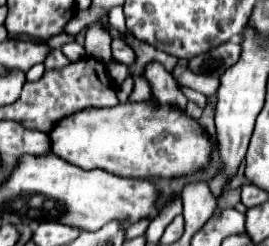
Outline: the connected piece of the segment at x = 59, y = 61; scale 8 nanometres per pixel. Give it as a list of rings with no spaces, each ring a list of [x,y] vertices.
[[[52,49],[50,55],[46,55],[46,59],[44,59],[46,69],[60,69],[60,67],[64,67],[64,65],[68,65],[68,63],[70,63],[70,61],[64,57],[64,53],[62,53],[60,49]]]

